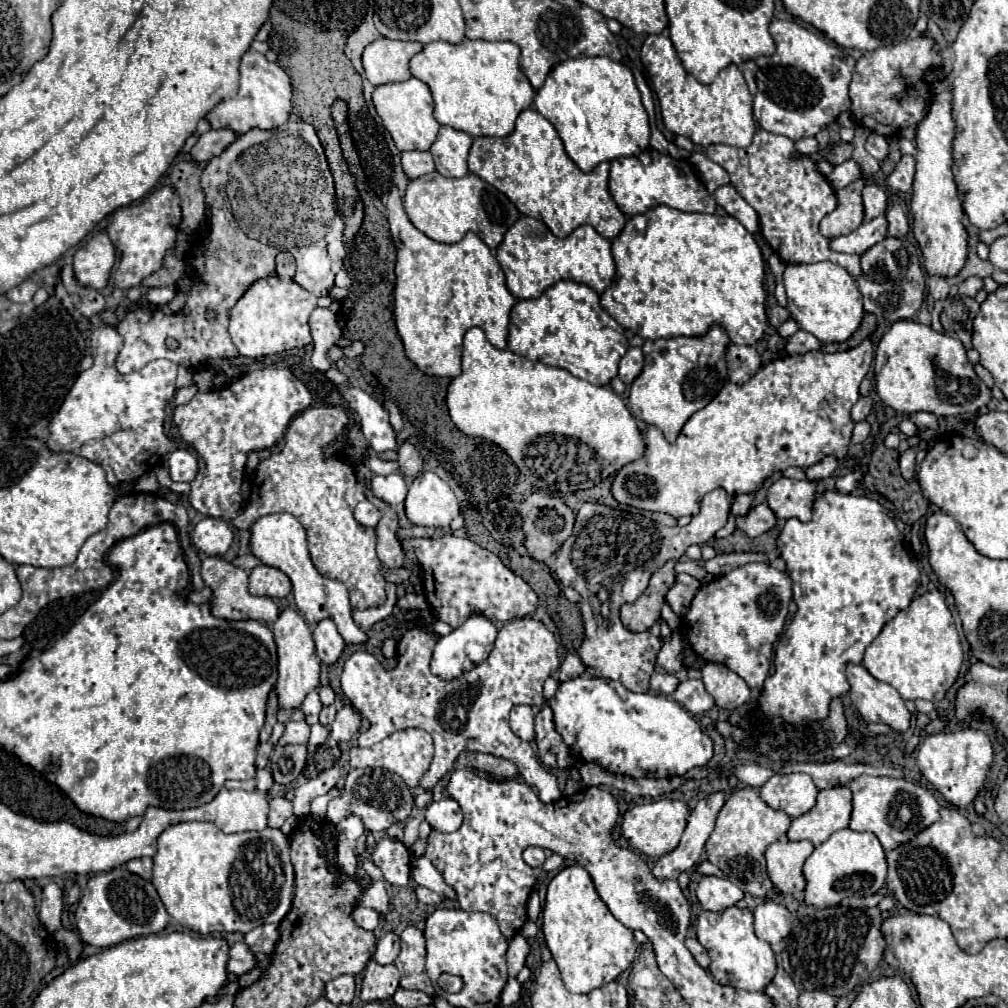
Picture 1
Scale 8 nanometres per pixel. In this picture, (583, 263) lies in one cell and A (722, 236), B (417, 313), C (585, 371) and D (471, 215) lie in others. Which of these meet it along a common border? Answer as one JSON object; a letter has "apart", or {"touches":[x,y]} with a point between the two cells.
{"A":{"touches":[615,267]},"B":{"touches":[504,276]},"C":{"touches":[557,282]},"D":{"touches":[505,232]}}

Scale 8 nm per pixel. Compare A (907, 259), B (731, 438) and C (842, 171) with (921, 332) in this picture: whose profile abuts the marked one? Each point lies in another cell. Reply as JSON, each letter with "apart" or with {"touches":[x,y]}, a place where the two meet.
{"A":{"touches":[900,320]},"B":{"touches":[872,360]},"C":"apart"}

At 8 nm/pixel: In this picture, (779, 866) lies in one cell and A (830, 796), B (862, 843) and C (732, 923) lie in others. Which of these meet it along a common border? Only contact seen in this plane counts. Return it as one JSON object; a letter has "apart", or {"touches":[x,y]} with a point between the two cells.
{"A":{"touches":[800,840]},"B":{"touches":[803,873]},"C":"apart"}

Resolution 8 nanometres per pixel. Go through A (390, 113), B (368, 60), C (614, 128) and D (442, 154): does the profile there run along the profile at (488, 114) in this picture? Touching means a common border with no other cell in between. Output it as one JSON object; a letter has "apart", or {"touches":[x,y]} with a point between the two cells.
{"A":{"touches":[431,97]},"B":{"touches":[410,58]},"C":{"touches":[533,97]},"D":{"touches":[458,130]}}

